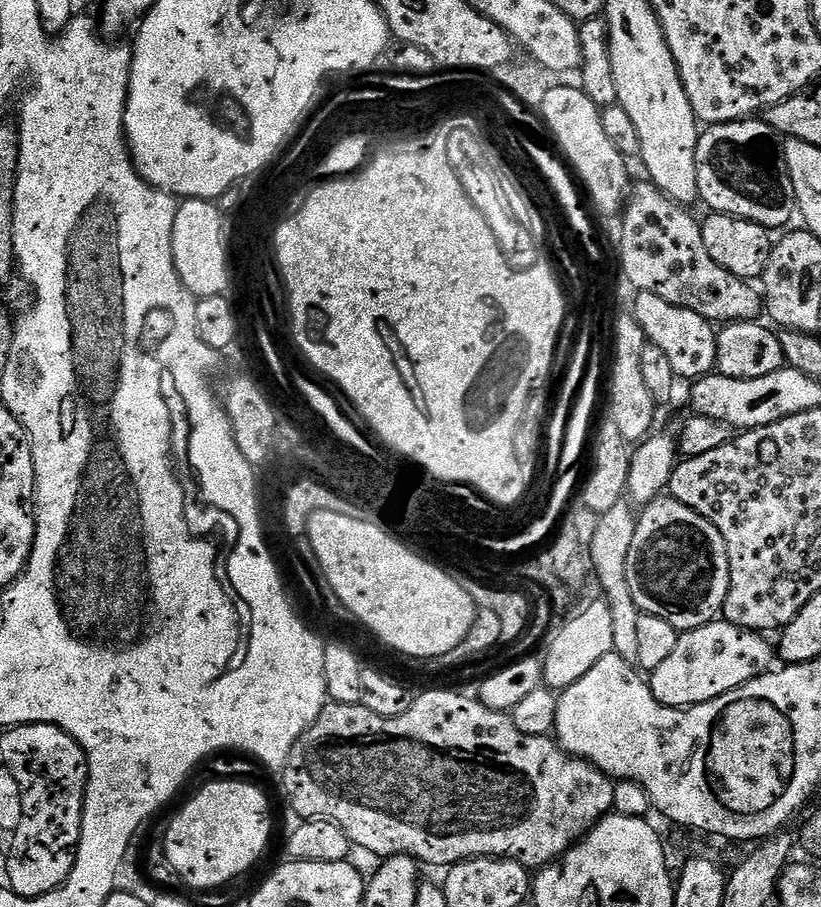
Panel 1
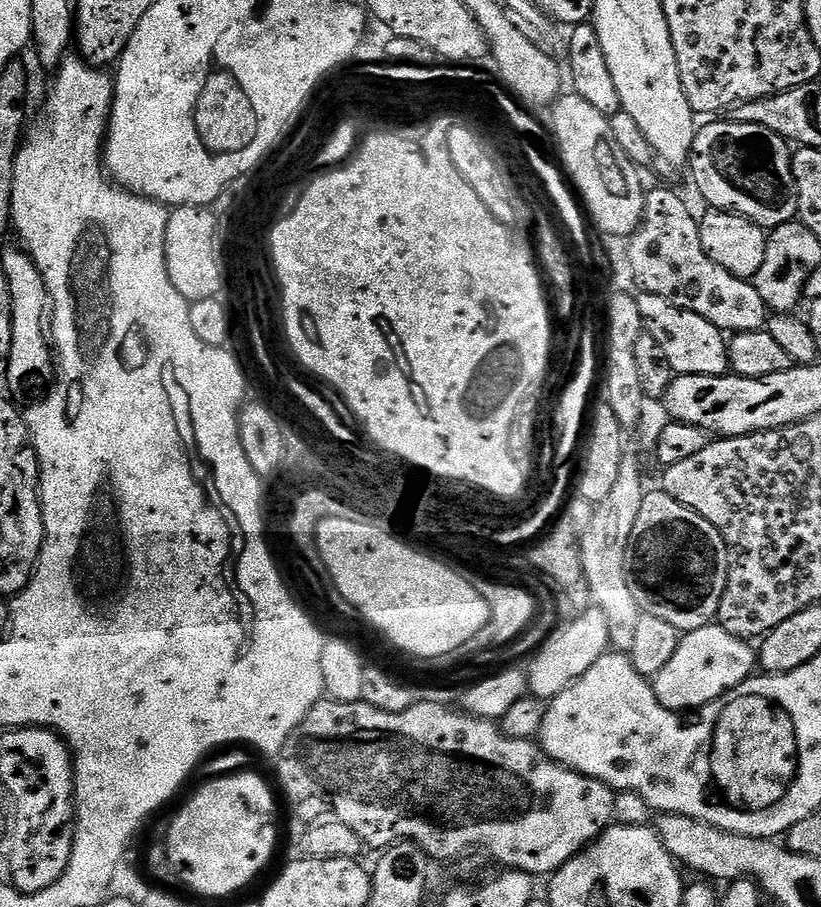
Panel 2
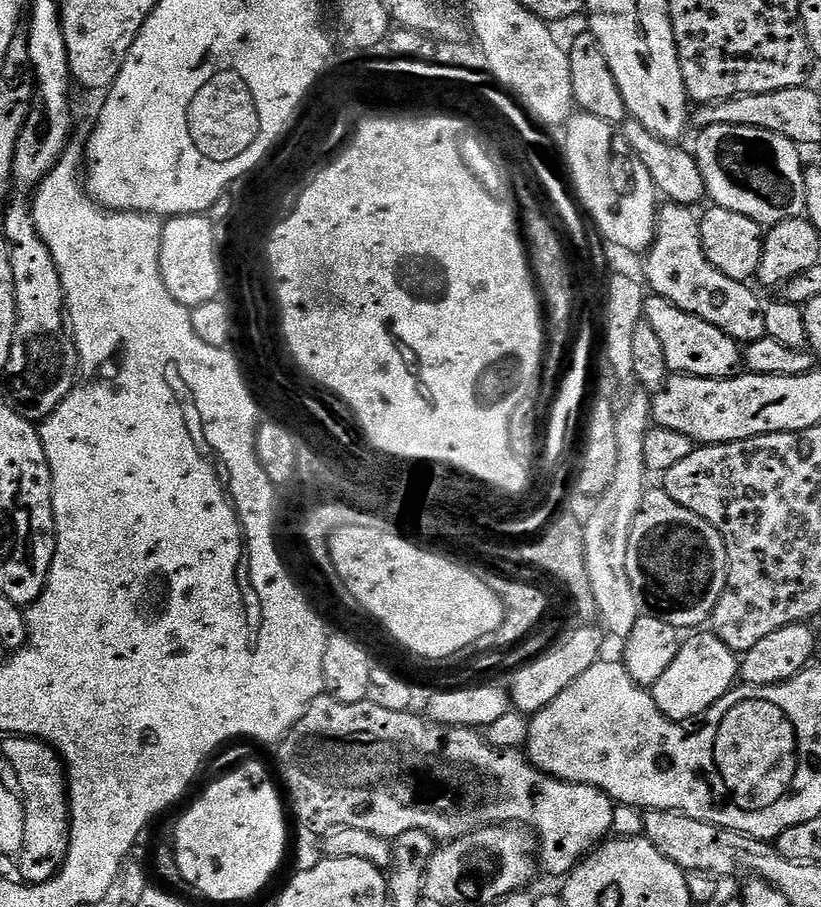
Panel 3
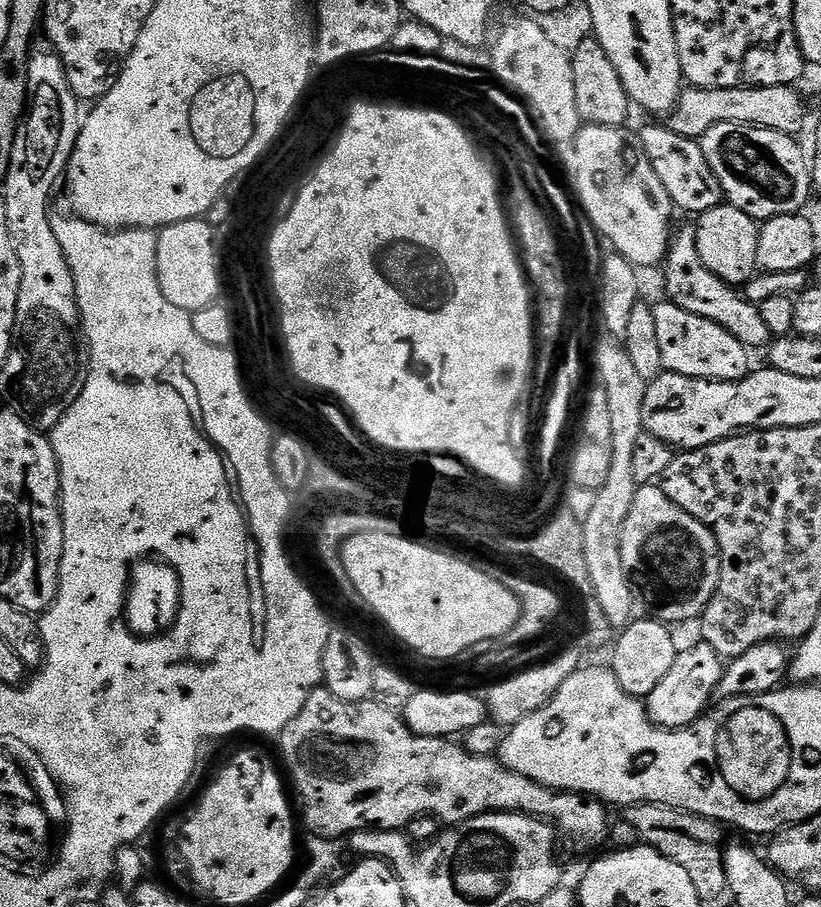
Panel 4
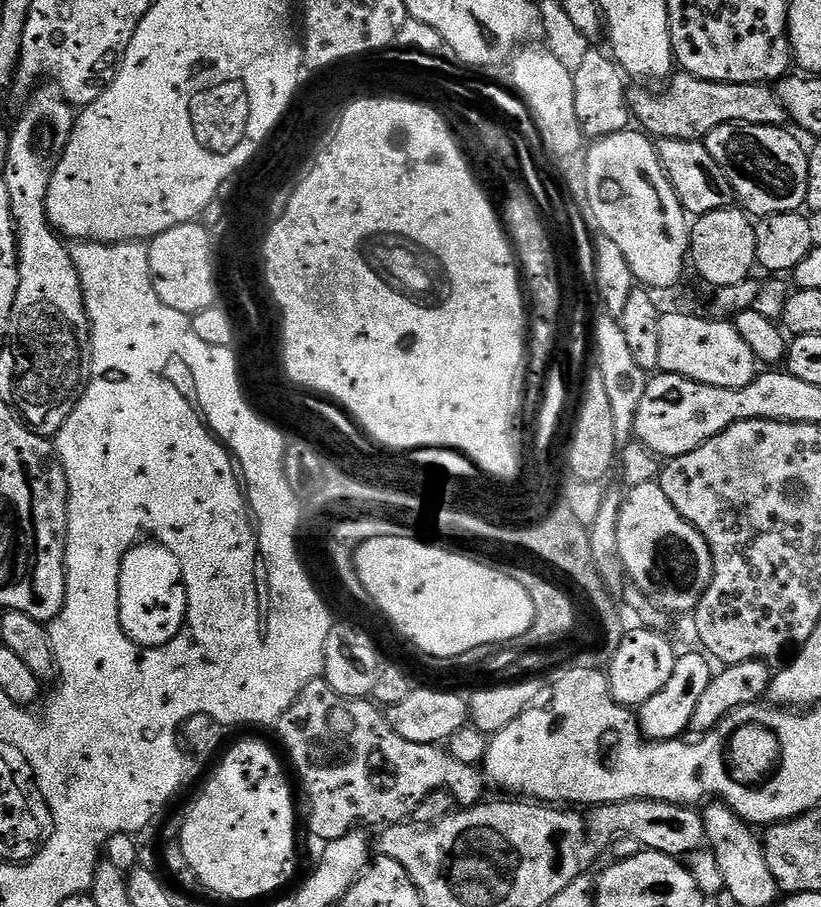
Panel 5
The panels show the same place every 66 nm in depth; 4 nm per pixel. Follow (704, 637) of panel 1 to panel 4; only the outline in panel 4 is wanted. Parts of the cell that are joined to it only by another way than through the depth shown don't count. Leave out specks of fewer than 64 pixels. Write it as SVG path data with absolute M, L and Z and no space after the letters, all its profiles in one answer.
M697 642L693 648L681 647L666 678L662 678L646 698L648 716L659 728L693 727L709 711L725 667L725 661L708 644Z

